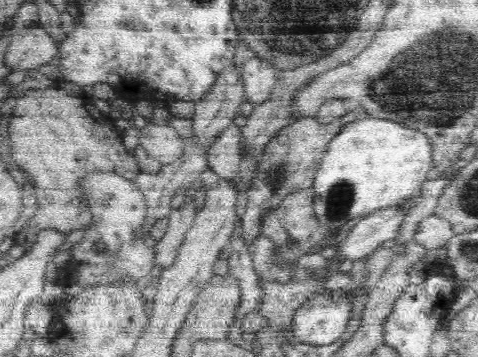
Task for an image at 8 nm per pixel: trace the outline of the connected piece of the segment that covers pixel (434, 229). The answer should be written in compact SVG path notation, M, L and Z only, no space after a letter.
M433 214L418 224L413 240L427 250L446 248L447 243L454 237L452 226L447 220Z

